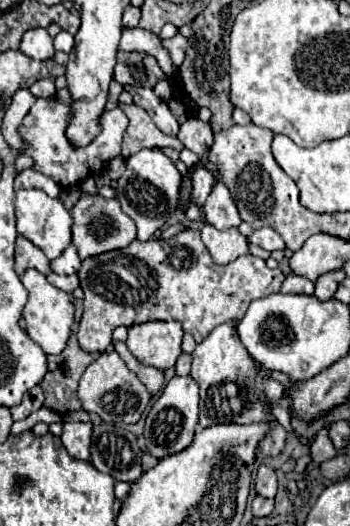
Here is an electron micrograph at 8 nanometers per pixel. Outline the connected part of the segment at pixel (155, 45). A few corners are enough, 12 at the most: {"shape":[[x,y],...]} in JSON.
{"shape":[[123,29],[121,51],[153,55],[167,79],[173,61],[161,37],[147,29]]}

